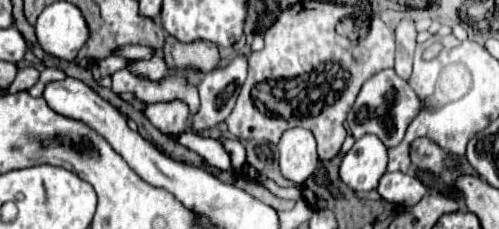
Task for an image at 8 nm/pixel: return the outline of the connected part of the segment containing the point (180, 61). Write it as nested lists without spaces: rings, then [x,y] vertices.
[[[171,35],[165,37],[163,45],[163,59],[169,63],[173,69],[185,69],[185,67],[197,67],[203,73],[213,71],[219,63],[219,51],[215,43],[209,41],[191,41],[191,43],[181,43],[173,39]]]

